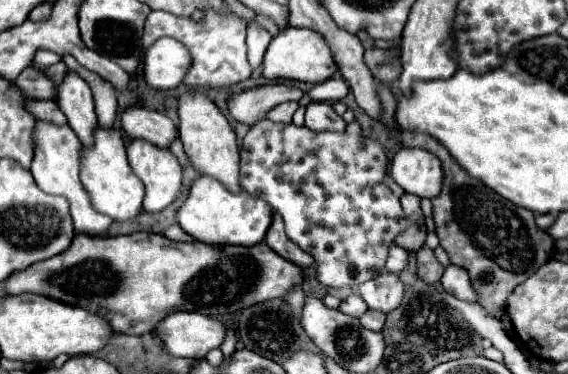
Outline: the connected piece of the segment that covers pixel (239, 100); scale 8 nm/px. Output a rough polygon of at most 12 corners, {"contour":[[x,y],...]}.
{"contour":[[254,86],[228,98],[230,116],[246,126],[264,120],[270,108],[302,98],[302,90]]}

